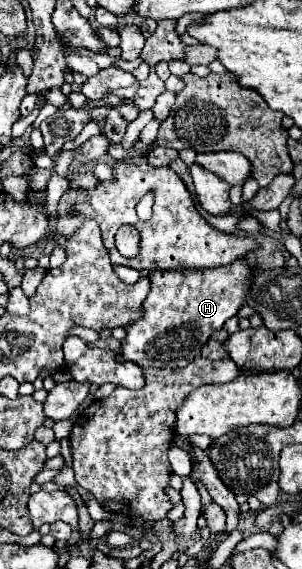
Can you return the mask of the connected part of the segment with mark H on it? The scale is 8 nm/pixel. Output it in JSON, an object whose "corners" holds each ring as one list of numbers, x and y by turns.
{"corners":[[246,258,232,262,228,266,210,268,210,270,152,270,150,272,150,294,144,300,142,316,126,328,126,340,118,354,120,360,132,360,134,364,162,366,162,368,182,368,200,356,200,348,206,344,210,334,224,326,224,322,238,314,244,304,246,290,250,290,250,264]]}

